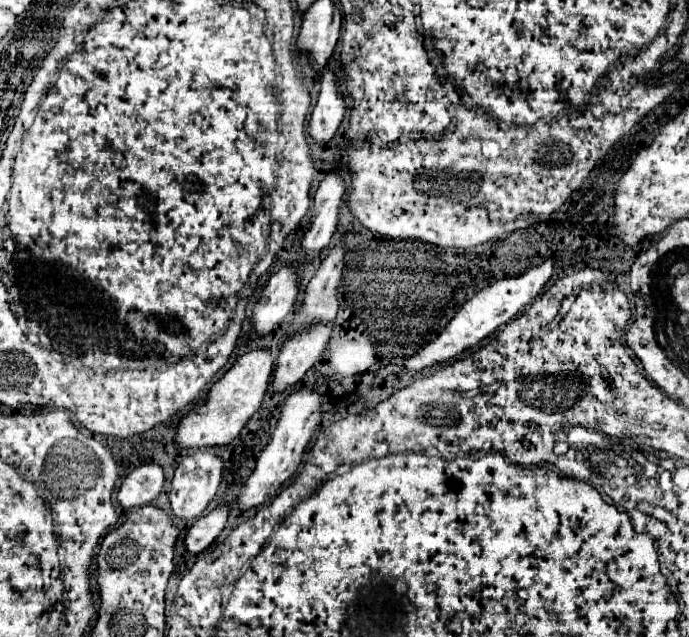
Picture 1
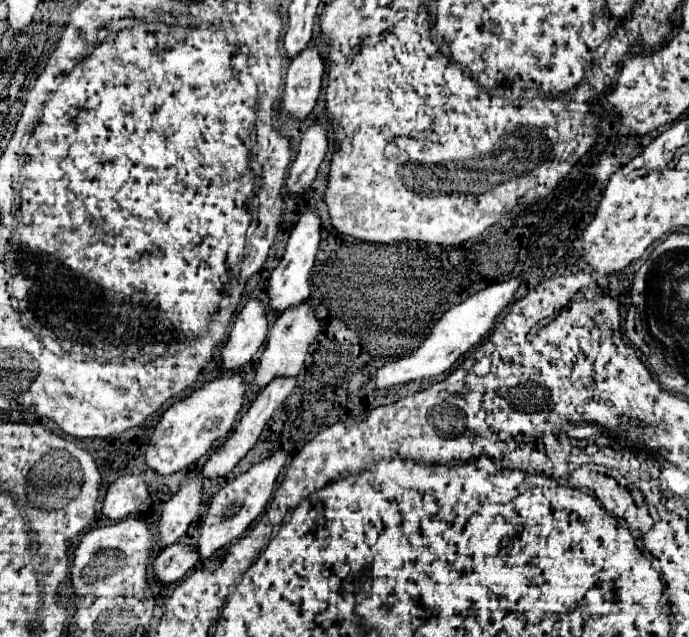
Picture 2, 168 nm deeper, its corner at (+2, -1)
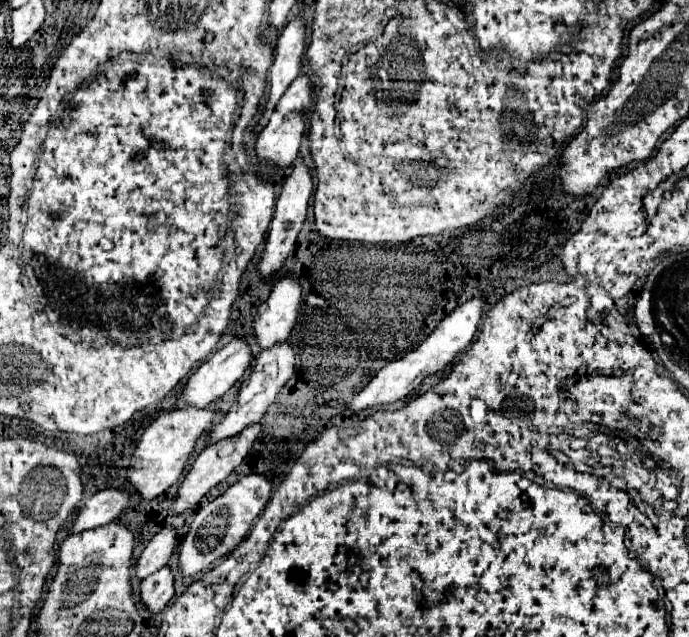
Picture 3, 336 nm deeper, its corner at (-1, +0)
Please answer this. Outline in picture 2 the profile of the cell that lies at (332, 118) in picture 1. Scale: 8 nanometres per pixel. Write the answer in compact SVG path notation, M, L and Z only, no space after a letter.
M315 119L307 127L307 131L303 133L297 159L291 165L291 173L289 173L289 179L287 179L287 191L291 195L301 197L309 191L311 181L315 179L317 169L319 169L321 161L325 159L327 145L329 145L327 129L319 119Z

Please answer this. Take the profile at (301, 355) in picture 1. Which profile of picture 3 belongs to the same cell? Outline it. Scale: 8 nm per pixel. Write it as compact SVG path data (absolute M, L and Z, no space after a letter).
M254 424L254 426L246 428L242 434L234 436L234 438L228 438L228 440L216 442L216 444L212 444L212 446L206 446L206 448L198 454L198 458L192 462L188 474L184 476L184 480L182 480L182 484L180 484L180 488L178 488L176 500L174 500L172 506L170 506L170 514L172 514L172 516L178 516L178 514L188 512L190 508L194 508L194 506L204 498L204 494L206 494L210 488L214 488L216 484L220 484L222 480L226 480L226 478L230 476L230 472L232 472L238 464L242 464L242 460L248 456L248 452L252 450L256 438L260 436L260 432L262 432L262 424Z

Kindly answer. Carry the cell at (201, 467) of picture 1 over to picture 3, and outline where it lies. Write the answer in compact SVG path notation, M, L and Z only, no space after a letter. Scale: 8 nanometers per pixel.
M162 528L162 532L158 532L140 554L136 562L136 578L144 580L146 576L164 568L172 556L174 544L176 544L176 532L172 528Z

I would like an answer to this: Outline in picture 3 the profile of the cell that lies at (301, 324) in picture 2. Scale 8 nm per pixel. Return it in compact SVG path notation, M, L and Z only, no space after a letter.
M282 342L282 344L278 344L278 346L270 348L270 350L264 350L256 358L256 366L252 368L252 372L246 374L246 378L244 378L244 382L240 386L240 394L238 394L236 402L232 404L232 408L228 410L228 414L218 424L212 426L212 430L208 434L208 444L238 436L244 428L248 428L252 424L258 424L262 420L266 408L274 402L278 390L292 378L294 372L296 372L296 368L294 368L294 352L288 346L288 342Z

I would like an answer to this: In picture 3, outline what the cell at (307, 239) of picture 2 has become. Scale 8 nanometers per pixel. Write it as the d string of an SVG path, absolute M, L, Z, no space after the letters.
M294 274L280 278L272 288L270 298L258 308L252 320L254 336L262 350L268 350L278 342L286 342L296 324L300 304L302 298L298 278Z

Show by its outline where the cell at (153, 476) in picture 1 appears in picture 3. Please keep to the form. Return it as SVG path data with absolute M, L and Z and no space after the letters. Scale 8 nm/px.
M108 488L108 490L96 492L92 498L88 498L84 502L80 512L68 526L68 532L74 534L74 532L88 530L88 528L98 528L98 526L110 524L130 504L130 500L132 500L132 494L126 490Z

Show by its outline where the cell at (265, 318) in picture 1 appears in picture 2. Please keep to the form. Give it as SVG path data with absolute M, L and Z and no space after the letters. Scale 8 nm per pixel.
M249 299L247 305L237 313L229 341L221 349L221 367L233 371L245 367L263 347L267 335L267 305L261 299Z

